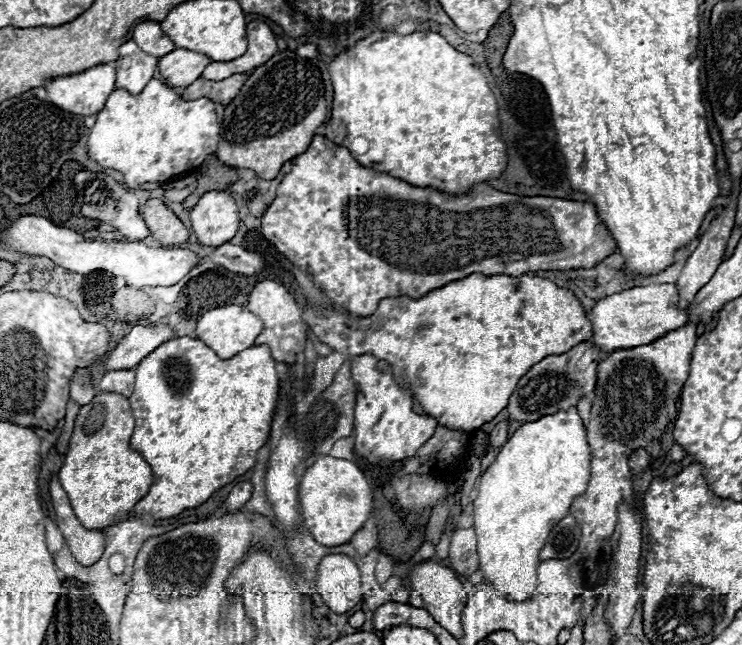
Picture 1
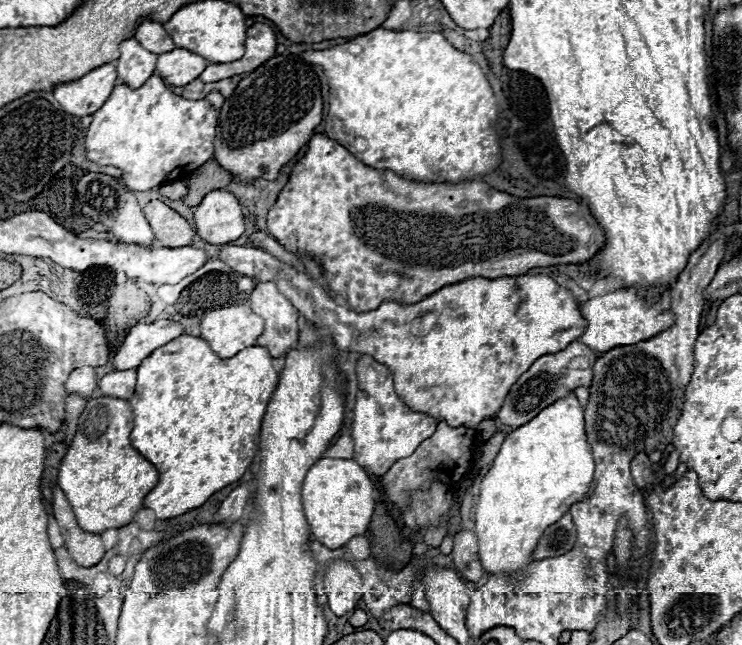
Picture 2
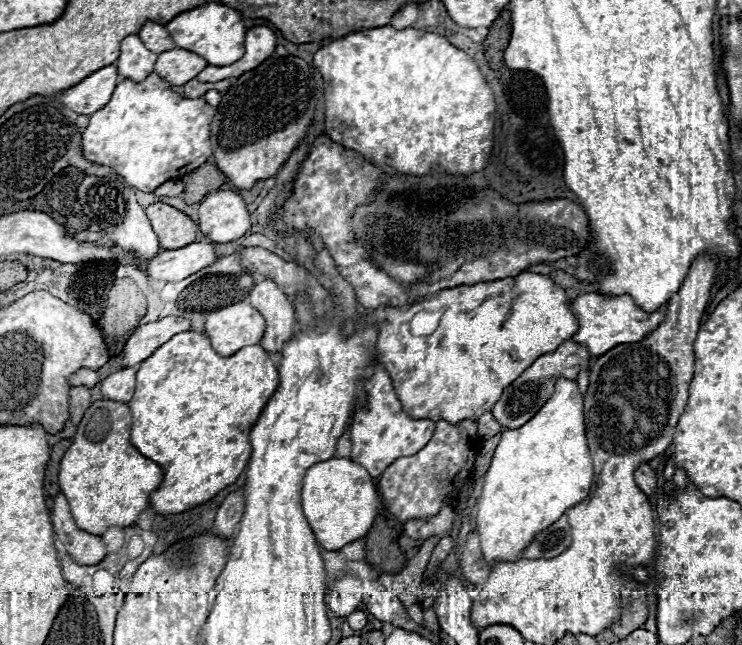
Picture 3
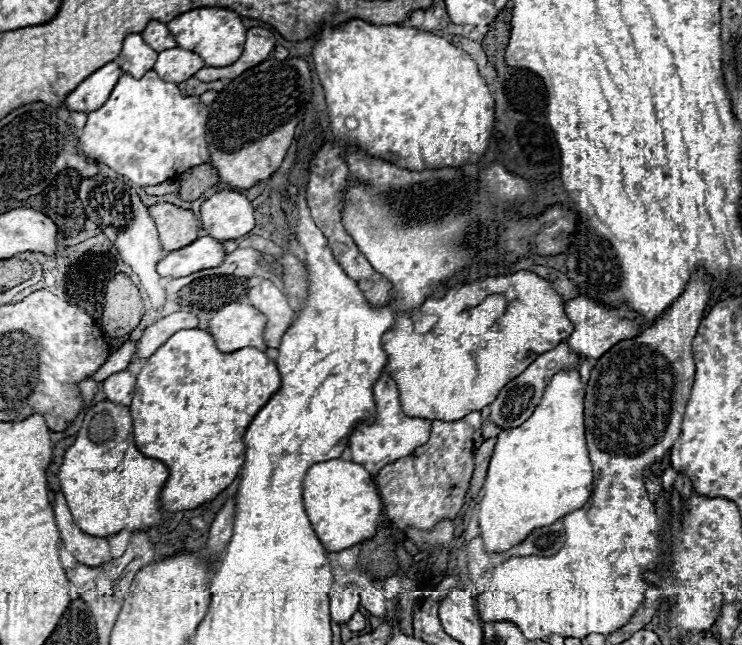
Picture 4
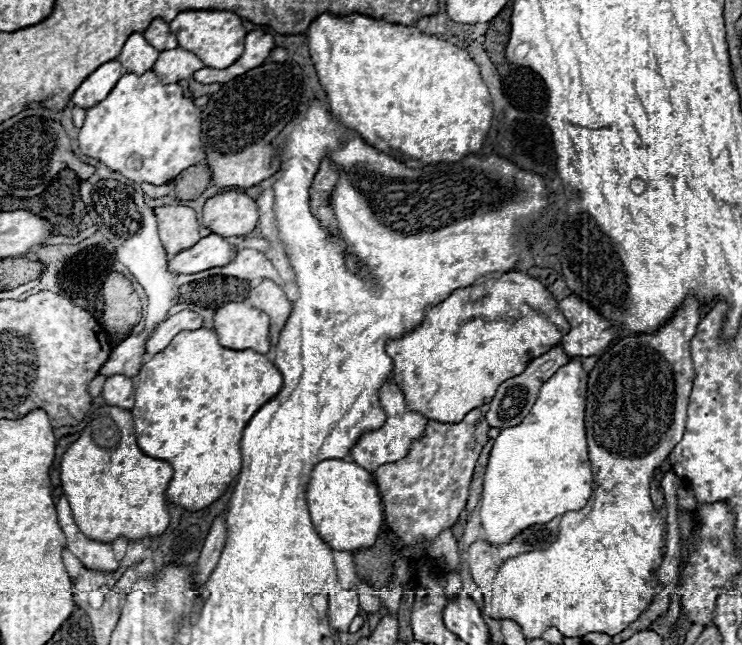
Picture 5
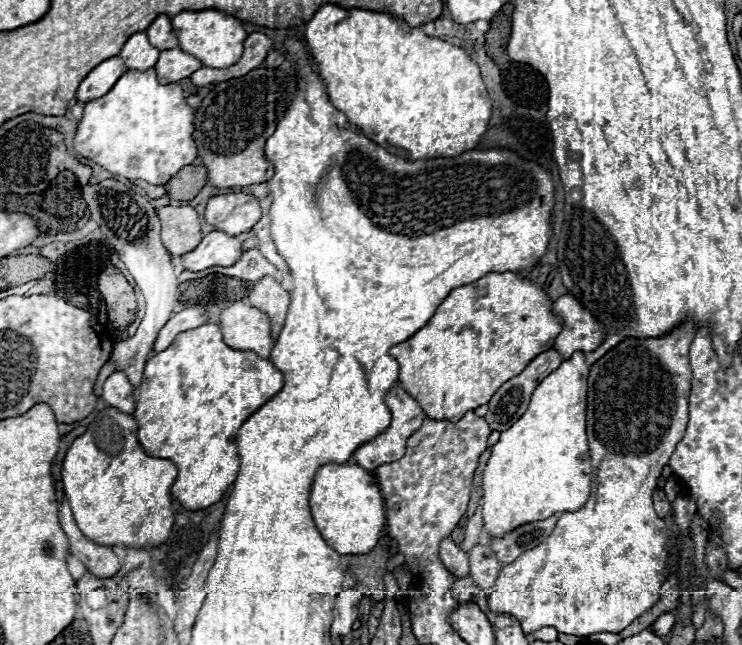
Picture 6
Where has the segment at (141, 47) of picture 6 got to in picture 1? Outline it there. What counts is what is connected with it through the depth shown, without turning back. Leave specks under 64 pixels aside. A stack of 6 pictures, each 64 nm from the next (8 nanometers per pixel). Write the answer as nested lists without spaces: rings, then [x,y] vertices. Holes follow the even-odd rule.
[[[132,40],[124,42],[118,50],[120,58],[114,62],[116,68],[116,88],[130,94],[138,94],[152,80],[156,70],[156,56],[142,52]]]

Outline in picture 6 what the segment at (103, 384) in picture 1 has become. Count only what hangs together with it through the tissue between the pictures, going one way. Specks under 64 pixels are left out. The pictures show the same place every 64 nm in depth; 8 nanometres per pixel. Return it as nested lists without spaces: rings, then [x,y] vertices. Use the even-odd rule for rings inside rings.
[[[114,372],[112,376],[108,376],[108,380],[104,382],[102,400],[126,414],[134,412],[134,386],[124,372]]]

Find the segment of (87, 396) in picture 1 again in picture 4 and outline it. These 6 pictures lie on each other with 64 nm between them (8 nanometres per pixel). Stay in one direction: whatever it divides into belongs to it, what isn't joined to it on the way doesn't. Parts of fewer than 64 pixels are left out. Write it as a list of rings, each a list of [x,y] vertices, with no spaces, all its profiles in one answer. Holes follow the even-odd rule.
[[[128,340],[118,352],[110,354],[108,362],[102,364],[102,368],[100,368],[98,372],[94,372],[94,376],[90,376],[90,380],[94,380],[94,382],[102,382],[108,376],[114,374],[114,372],[122,372],[122,370],[126,370],[128,364],[130,364],[130,356],[132,356],[132,354],[134,354],[134,342]]]

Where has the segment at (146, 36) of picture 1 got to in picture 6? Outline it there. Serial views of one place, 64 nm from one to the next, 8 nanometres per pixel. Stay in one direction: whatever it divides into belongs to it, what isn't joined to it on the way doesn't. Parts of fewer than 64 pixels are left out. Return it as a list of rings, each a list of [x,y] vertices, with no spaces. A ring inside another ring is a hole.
[[[160,14],[148,28],[146,28],[148,40],[152,46],[156,46],[158,50],[170,50],[178,46],[178,38],[176,32],[172,30],[172,22],[168,16]]]

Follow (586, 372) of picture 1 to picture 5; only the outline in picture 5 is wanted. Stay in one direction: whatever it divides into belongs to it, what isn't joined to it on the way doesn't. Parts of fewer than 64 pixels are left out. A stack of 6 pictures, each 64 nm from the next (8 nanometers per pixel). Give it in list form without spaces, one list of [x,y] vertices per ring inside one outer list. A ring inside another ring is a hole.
[[[554,346],[554,348],[548,350],[546,354],[542,354],[540,358],[532,360],[522,374],[518,374],[518,376],[514,376],[514,378],[506,380],[506,382],[498,388],[498,392],[496,392],[496,396],[494,396],[492,404],[490,404],[490,410],[488,410],[488,414],[486,414],[488,424],[490,424],[492,428],[500,428],[500,430],[518,426],[518,424],[530,414],[534,402],[538,400],[540,386],[542,386],[558,368],[566,366],[568,362],[572,362],[572,358],[562,350],[562,346]]]

